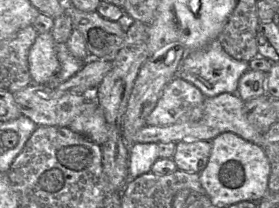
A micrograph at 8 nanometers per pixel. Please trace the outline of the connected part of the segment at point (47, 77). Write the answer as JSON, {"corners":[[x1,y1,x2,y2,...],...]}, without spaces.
{"corners":[[51,32,38,34,36,37,28,55,32,84,46,85,59,72,56,44]]}

